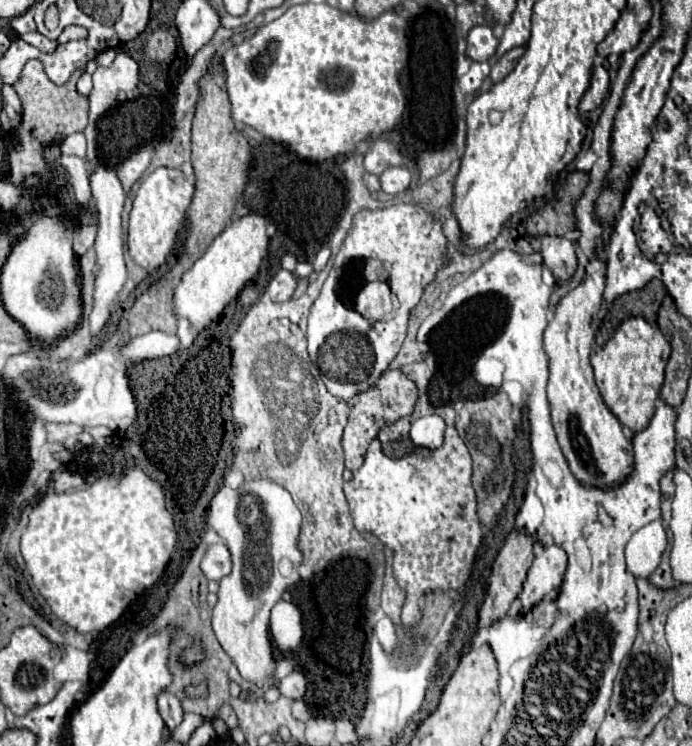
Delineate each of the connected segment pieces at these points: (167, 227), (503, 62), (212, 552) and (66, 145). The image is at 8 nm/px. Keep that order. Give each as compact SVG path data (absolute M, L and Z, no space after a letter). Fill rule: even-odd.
M158 167L140 183L128 219L128 253L138 265L152 271L166 263L176 243L176 231L182 225L192 193L194 183L190 183L182 171L168 167Z
M516 47L516 49L504 53L504 55L494 63L494 67L492 67L492 71L490 71L490 79L492 79L494 83L498 83L498 81L504 79L506 75L510 75L510 73L512 73L512 67L516 67L520 55L524 55L524 47Z
M216 543L216 545L208 547L202 557L200 569L208 579L216 579L216 581L222 579L224 575L228 575L232 569L228 547L224 543Z
M74 133L74 135L66 137L60 143L60 149L66 155L86 155L86 137L84 137L84 133Z

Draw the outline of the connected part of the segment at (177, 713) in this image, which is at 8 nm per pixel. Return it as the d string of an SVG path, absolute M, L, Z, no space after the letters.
M162 691L158 695L158 713L164 719L168 729L174 729L180 721L182 721L182 705L180 699L170 693L170 691Z

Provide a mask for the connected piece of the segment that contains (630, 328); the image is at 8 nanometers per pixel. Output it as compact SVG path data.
M642 317L624 319L606 345L590 359L596 385L608 409L632 431L640 431L654 415L654 403L664 383L664 367L670 357L670 343Z

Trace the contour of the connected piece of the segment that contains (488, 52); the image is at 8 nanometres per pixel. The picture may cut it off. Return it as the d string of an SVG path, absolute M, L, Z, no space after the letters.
M480 25L480 27L470 29L470 33L466 37L466 43L468 43L466 55L472 61L490 59L496 53L496 47L498 47L498 39L494 37L492 27L488 27L488 25Z

